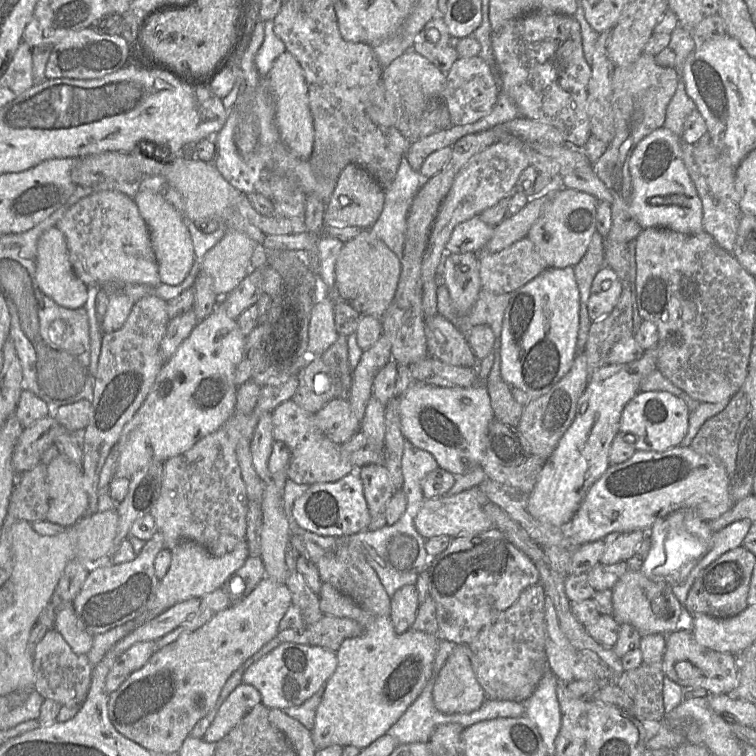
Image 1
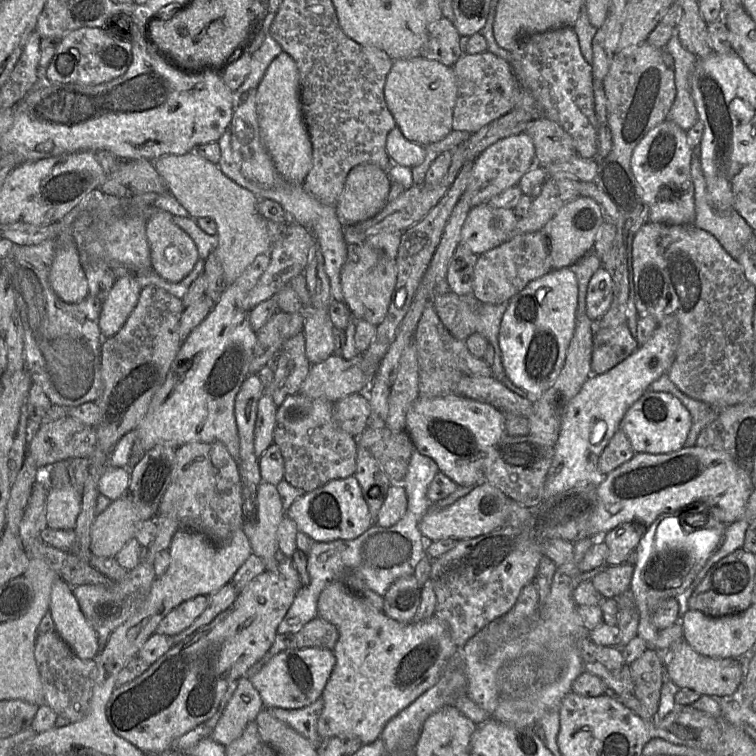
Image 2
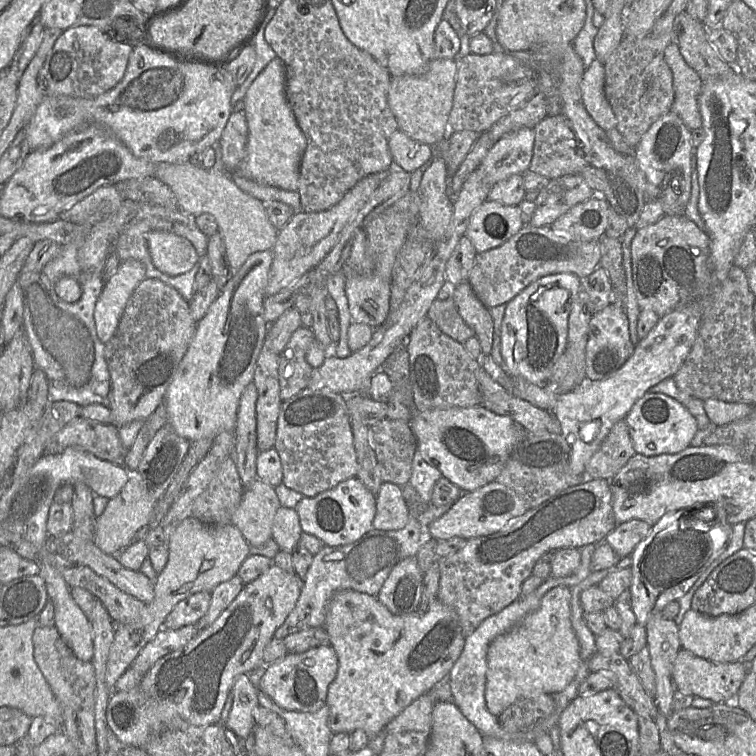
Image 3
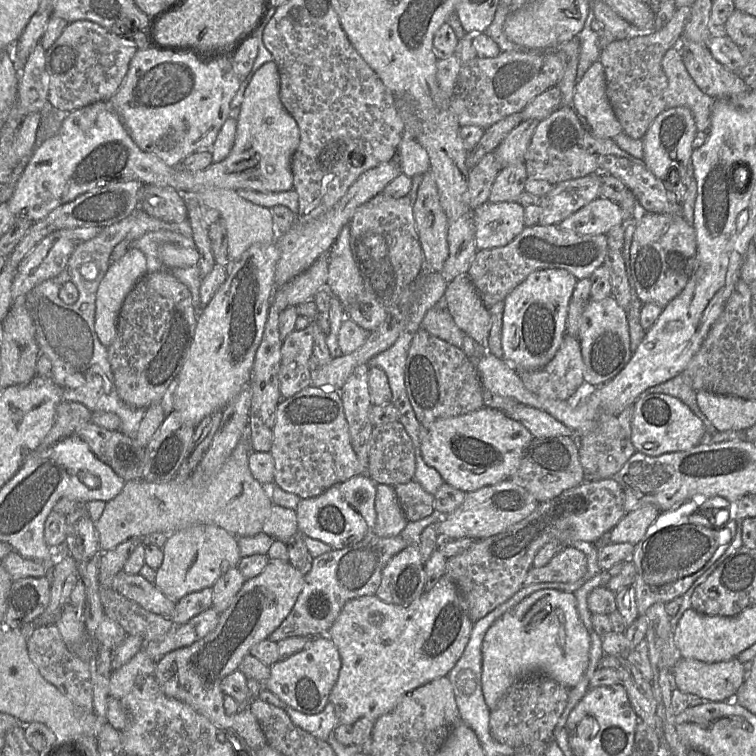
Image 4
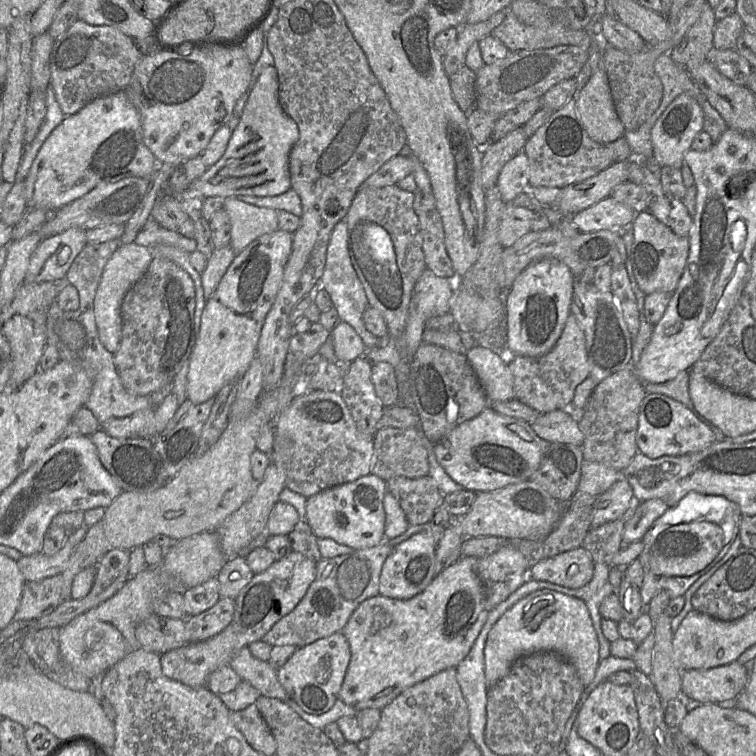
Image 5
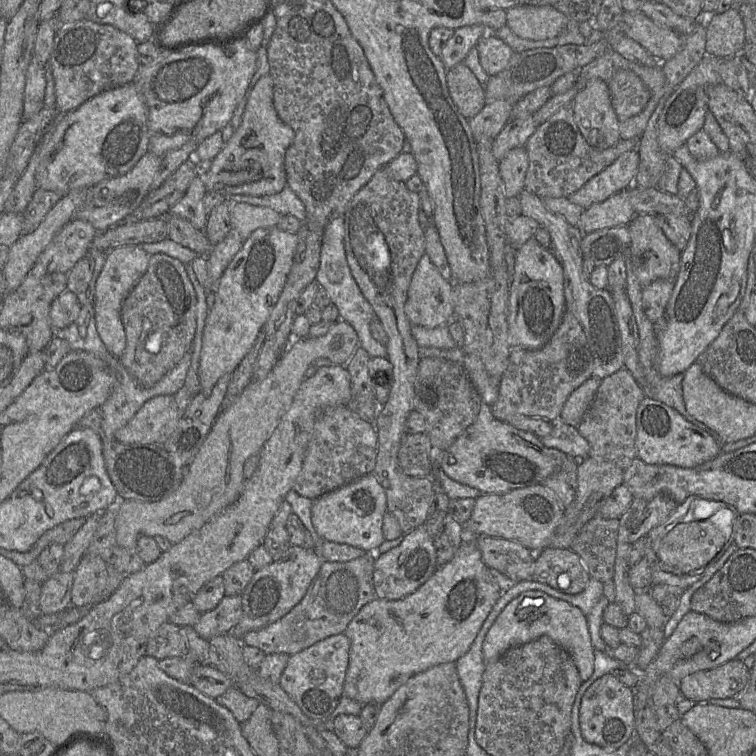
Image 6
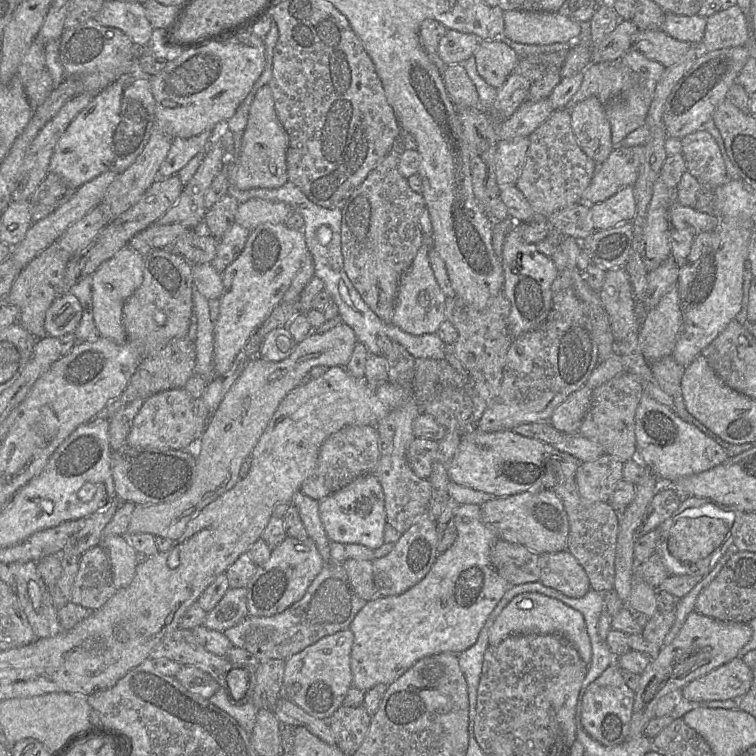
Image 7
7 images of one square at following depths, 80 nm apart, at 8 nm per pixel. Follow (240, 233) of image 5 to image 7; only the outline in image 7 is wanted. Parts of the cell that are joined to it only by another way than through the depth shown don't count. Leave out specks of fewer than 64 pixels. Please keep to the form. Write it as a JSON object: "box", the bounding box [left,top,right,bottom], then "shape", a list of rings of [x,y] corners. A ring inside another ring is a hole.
{"box":[235,198,291,231],"shape":[[[252,198],[239,204],[235,222],[252,231],[264,223],[284,223],[290,213],[291,209],[285,203]]]}

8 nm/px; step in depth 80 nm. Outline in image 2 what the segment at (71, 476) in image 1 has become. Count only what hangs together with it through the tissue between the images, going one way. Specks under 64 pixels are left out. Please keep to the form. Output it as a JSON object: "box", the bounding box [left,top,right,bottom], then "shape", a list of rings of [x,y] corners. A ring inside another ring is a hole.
{"box":[46,486,82,530],"shape":[[[50,486],[46,498],[47,526],[52,529],[71,530],[81,510],[82,495],[73,486]]]}

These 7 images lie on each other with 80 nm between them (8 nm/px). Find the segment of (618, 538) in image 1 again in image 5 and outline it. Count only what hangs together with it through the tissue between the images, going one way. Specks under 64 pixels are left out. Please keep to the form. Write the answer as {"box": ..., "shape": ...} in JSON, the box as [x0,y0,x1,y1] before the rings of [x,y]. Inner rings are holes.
{"box":[623,499,669,544],"shape":[[[650,499],[638,503],[633,515],[625,520],[623,543],[630,544],[642,540],[649,528],[668,509],[669,506],[661,499]]]}

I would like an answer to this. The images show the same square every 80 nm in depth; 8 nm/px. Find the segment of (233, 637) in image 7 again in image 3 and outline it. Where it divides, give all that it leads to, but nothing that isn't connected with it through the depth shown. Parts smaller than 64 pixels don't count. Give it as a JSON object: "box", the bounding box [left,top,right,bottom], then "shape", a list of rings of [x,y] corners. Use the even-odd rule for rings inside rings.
{"box":[273,511,427,639],"shape":[[[409,511],[409,521],[400,530],[373,528],[353,543],[343,546],[324,545],[313,556],[298,600],[273,638],[284,639],[305,629],[323,627],[328,603],[337,591],[350,589],[377,596],[392,568],[405,558],[416,557],[427,537],[427,528],[420,523],[417,515],[412,515]]]}

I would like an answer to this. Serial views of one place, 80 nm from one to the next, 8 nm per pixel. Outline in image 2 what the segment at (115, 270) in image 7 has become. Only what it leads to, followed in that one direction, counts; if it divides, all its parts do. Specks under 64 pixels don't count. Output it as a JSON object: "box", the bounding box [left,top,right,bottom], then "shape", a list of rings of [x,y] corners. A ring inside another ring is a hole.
{"box":[99,272,140,338],"shape":[[[131,272],[115,280],[102,302],[99,315],[100,330],[105,338],[115,335],[125,324],[139,300],[140,291],[136,273]]]}

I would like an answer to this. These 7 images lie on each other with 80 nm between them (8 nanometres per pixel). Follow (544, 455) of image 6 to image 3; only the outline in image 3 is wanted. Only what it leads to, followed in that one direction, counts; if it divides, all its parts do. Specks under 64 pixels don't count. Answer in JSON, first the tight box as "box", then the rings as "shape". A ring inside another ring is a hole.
{"box":[410,404,528,492],"shape":[[[481,404],[415,411],[410,427],[424,460],[463,492],[495,481],[513,448],[528,435],[511,417],[494,413]]]}

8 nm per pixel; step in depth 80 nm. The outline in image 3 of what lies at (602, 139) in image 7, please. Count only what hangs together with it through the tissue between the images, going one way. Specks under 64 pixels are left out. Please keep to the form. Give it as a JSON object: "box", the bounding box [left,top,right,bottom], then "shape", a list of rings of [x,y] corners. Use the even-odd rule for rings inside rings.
{"box":[580,60,617,131],"shape":[[[594,60],[585,70],[580,82],[583,104],[595,121],[604,131],[616,128],[617,120],[605,95],[604,64]]]}

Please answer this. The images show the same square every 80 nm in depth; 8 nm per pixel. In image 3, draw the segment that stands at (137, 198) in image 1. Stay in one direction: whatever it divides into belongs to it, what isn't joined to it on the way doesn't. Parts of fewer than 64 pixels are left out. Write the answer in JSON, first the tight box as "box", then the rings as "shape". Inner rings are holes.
{"box":[147,230,199,276],"shape":[[[153,230],[147,234],[147,240],[154,265],[169,276],[184,274],[199,262],[195,247],[182,236]]]}

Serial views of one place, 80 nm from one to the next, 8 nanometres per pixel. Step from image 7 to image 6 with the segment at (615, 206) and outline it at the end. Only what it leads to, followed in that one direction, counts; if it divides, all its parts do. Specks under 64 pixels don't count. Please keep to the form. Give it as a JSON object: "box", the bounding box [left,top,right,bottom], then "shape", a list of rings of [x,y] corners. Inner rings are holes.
{"box":[577,190,635,234],"shape":[[[623,190],[603,202],[585,208],[577,227],[584,234],[591,233],[601,229],[629,225],[635,215],[628,192]]]}

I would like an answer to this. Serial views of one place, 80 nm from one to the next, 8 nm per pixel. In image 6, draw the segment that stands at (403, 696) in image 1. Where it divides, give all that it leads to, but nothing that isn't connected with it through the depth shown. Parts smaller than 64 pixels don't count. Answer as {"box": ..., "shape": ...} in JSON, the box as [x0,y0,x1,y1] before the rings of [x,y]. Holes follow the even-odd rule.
{"box":[344,529,502,706],"shape":[[[465,529],[465,537],[454,557],[438,566],[417,590],[397,600],[376,598],[365,604],[353,617],[345,630],[350,639],[350,655],[344,680],[344,696],[363,706],[367,703],[382,705],[410,677],[442,663],[455,663],[467,653],[502,594],[502,588],[492,576],[491,568],[484,563],[476,541],[477,535]]]}

